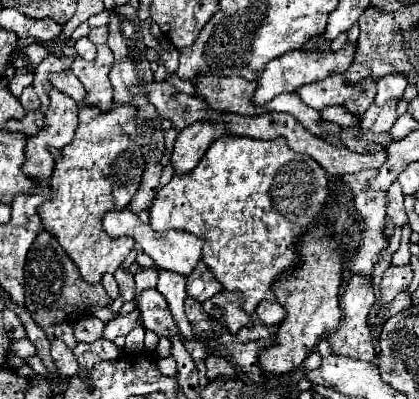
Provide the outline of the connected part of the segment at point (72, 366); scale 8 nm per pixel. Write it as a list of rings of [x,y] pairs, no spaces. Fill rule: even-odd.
[[[52,340],[52,360],[56,364],[60,378],[72,378],[78,372],[78,362],[72,354],[72,350],[62,340]]]

